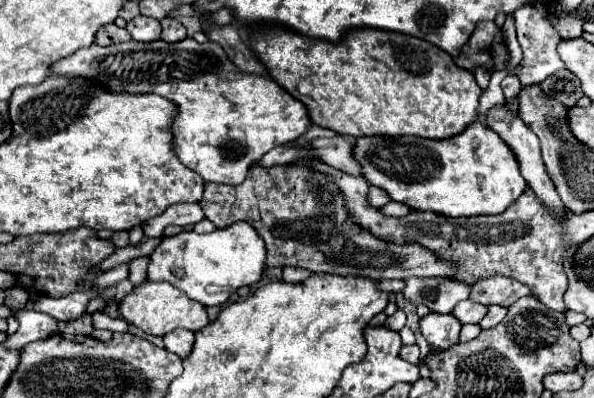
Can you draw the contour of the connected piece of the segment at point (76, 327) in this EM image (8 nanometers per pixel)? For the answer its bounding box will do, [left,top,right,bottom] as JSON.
[59,314,93,336]

